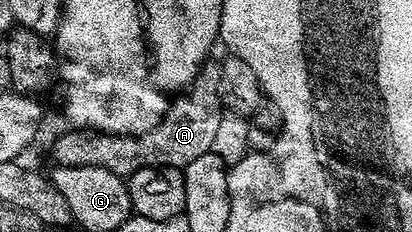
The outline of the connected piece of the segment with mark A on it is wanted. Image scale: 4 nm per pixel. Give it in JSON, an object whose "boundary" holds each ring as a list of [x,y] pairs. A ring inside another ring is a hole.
{"boundary":[[[214,58],[207,59],[198,70],[198,76],[190,83],[189,88],[181,94],[175,95],[163,111],[162,121],[152,126],[147,132],[138,136],[113,136],[107,132],[91,132],[89,130],[69,130],[54,144],[55,165],[64,166],[100,166],[104,170],[112,170],[112,174],[128,178],[136,170],[148,166],[172,166],[185,170],[188,162],[196,162],[200,154],[208,154],[214,150],[212,142],[216,139],[217,128],[220,127],[220,118],[224,115],[220,90],[220,63]]]}

